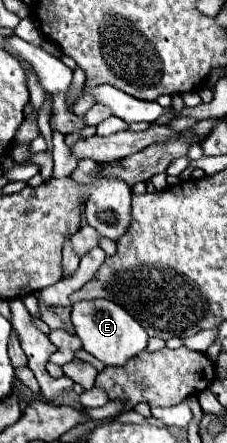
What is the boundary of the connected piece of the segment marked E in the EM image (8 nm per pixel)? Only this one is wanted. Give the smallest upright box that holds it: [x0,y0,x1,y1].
[71,299,149,365]

